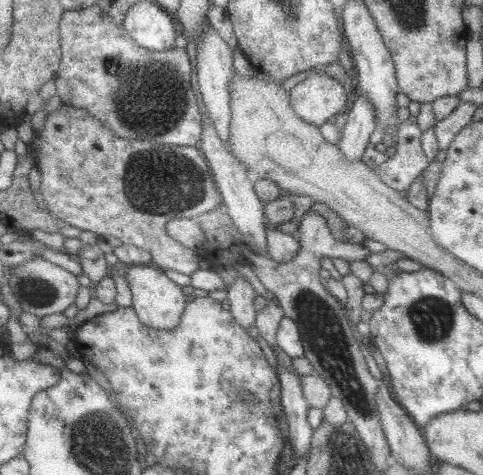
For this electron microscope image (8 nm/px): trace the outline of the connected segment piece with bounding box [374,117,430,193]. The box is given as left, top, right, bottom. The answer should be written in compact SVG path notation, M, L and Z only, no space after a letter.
M413 117L400 121L396 154L382 166L374 167L374 172L380 176L382 182L396 192L408 191L415 179L430 164L422 150L421 135L422 130Z

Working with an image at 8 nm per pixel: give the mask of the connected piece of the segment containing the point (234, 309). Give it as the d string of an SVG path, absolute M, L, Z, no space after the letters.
M242 275L234 281L229 288L227 300L229 300L232 316L242 328L253 331L257 319L257 310L254 306L254 299L257 297L256 291L252 288L249 281Z

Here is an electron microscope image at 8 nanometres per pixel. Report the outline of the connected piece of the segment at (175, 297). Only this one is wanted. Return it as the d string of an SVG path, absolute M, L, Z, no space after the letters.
M134 265L122 268L133 296L132 306L144 326L158 330L174 330L181 321L188 298L173 280L155 265Z

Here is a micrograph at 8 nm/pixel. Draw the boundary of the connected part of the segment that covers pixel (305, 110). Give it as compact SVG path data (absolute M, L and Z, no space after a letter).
M318 69L317 73L310 75L289 91L294 112L302 120L318 128L350 107L354 95L353 87L340 85L323 69Z

